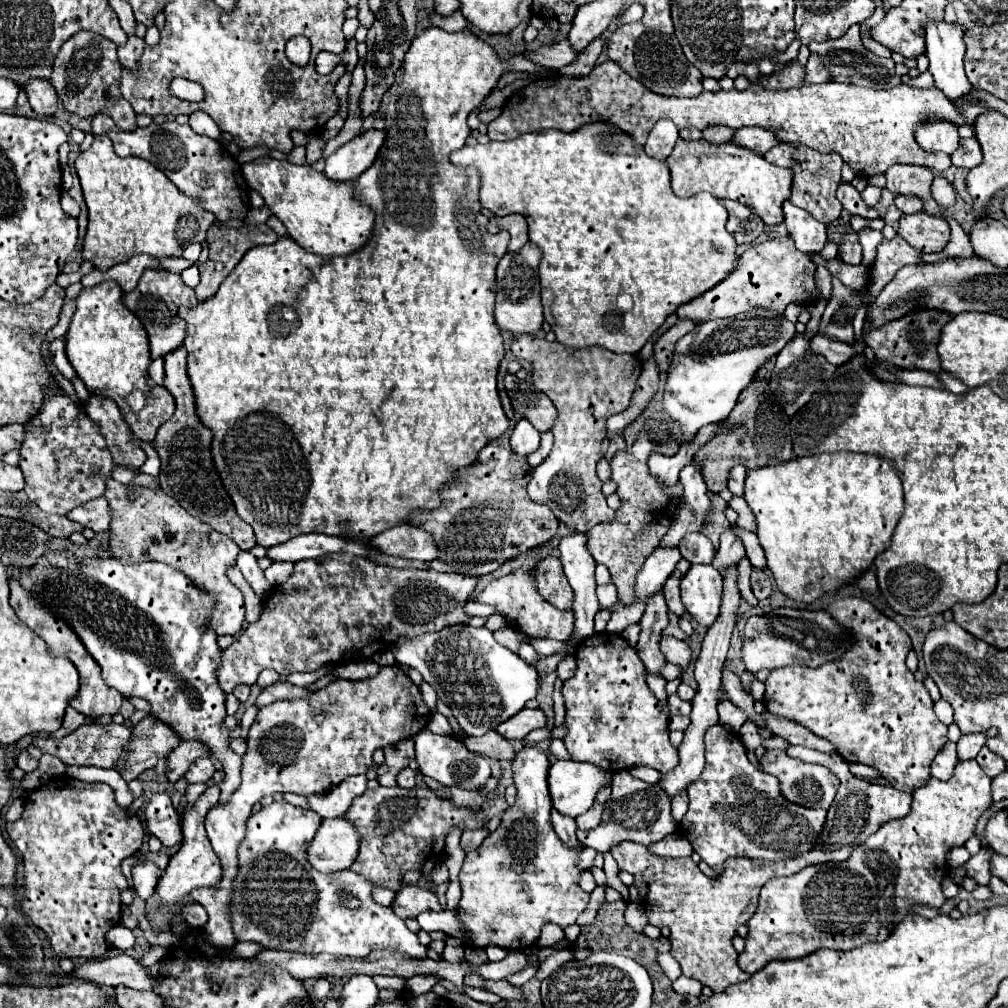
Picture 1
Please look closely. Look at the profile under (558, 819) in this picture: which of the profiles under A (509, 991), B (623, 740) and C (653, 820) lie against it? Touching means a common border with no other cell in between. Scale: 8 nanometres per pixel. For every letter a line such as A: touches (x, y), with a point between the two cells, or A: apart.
A: apart
B: apart
C: touches (576, 836)

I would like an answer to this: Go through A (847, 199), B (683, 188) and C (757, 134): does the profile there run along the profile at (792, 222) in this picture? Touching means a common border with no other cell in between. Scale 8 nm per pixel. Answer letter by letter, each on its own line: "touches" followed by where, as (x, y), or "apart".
A: apart
B: touches (782, 210)
C: apart

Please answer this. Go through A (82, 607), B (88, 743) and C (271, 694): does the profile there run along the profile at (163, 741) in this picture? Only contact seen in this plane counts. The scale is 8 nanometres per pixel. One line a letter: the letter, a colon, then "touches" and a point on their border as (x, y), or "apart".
A: touches (167, 726)
B: touches (125, 749)
C: apart

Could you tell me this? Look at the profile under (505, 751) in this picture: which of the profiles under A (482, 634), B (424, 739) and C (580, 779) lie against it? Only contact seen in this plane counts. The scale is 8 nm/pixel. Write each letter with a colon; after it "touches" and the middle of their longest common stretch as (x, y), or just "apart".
A: touches (469, 734)
B: touches (468, 748)
C: apart

